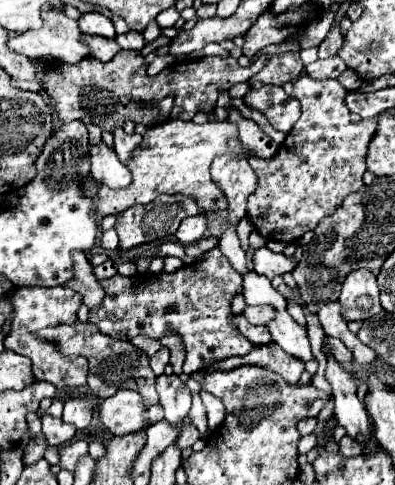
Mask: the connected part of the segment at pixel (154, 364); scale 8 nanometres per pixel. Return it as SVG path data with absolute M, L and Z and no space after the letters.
M161 348L157 354L151 356L151 368L153 368L153 372L155 372L157 376L163 374L167 362L169 362L169 350L167 350L167 348Z

